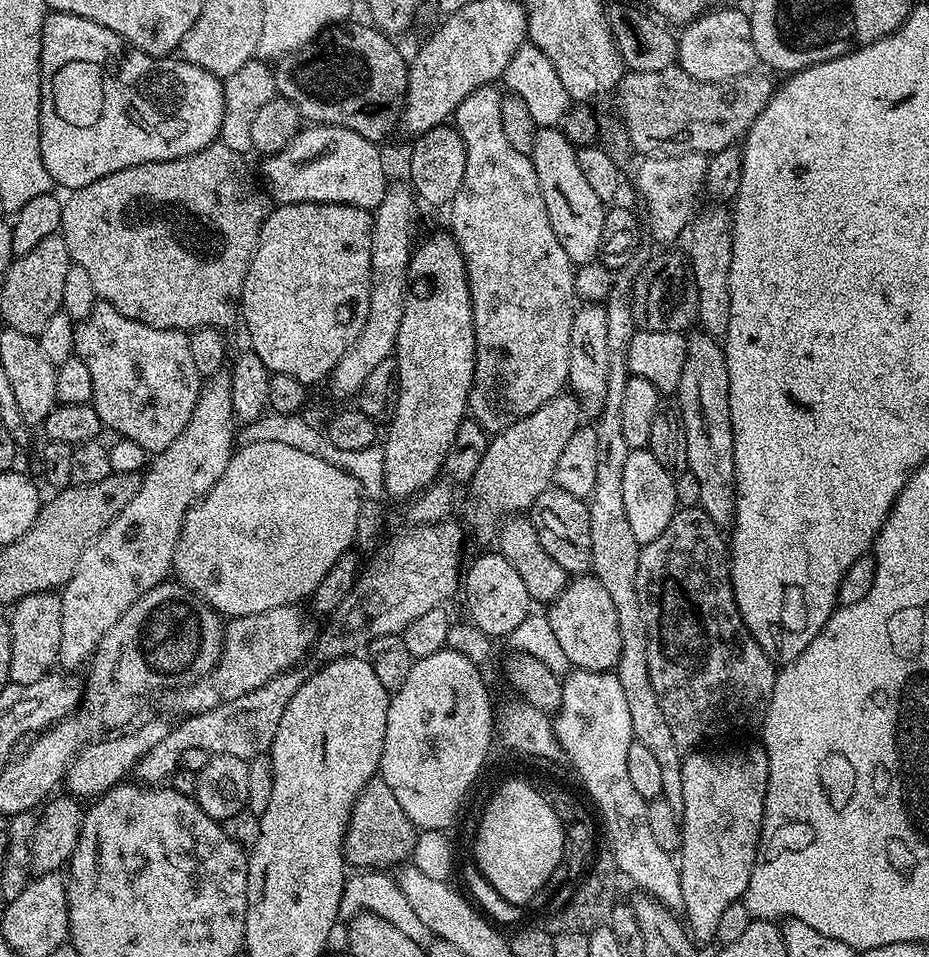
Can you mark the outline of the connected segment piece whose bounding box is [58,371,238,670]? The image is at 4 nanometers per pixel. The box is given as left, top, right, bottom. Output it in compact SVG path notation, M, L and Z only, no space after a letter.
M227 371L215 372L203 381L194 414L190 414L190 422L186 422L186 430L182 430L182 434L178 434L178 438L174 438L166 450L155 453L150 467L143 473L138 494L126 502L118 518L114 518L114 522L110 522L110 526L98 534L86 554L82 554L78 566L74 566L70 582L59 593L62 602L62 642L58 664L61 669L83 669L91 661L110 626L114 626L114 622L118 622L118 618L122 618L122 614L126 614L126 610L130 610L130 606L134 606L142 594L169 579L173 571L174 550L178 546L186 514L209 492L214 482L222 478L234 451L232 440L234 444L237 432L238 424L232 415L230 402L230 375Z

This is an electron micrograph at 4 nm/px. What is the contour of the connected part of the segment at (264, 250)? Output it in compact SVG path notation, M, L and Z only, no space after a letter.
M302 202L301 204L281 204L273 207L264 217L264 225L254 250L254 258L250 262L250 270L246 270L246 282L240 295L239 315L244 316L244 328L248 331L251 351L262 358L269 373L290 374L290 378L298 378L306 386L312 386L315 380L331 377L334 366L346 354L346 350L362 334L362 326L366 326L366 314L370 310L370 278L372 277L372 218L373 213L352 205L319 204Z

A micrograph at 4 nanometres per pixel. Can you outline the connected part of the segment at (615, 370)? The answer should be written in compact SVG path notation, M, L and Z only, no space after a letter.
M631 267L619 269L618 275L612 281L612 289L606 301L606 331L609 335L610 345L610 375L606 381L606 402L600 411L594 427L598 434L597 443L597 472L594 490L586 498L588 513L590 514L590 542L592 543L592 572L596 580L606 586L610 598L614 602L614 611L618 614L618 630L622 634L622 654L618 658L614 669L618 682L622 682L622 691L626 697L626 707L630 710L630 726L632 727L633 741L650 749L653 758L660 767L662 777L662 790L660 796L670 802L674 814L683 817L684 803L682 802L682 762L684 756L678 742L674 742L674 734L670 734L670 726L666 723L666 714L662 714L662 706L658 706L658 694L654 694L654 686L650 683L650 666L646 662L646 646L648 645L648 631L642 614L642 606L636 589L638 578L638 558L640 557L641 544L636 541L630 530L630 522L626 519L626 505L622 499L622 473L626 467L626 458L629 449L626 446L626 437L622 431L622 401L626 395L626 382L630 375L628 371L628 347L638 330L636 316L632 312L632 286L634 272Z

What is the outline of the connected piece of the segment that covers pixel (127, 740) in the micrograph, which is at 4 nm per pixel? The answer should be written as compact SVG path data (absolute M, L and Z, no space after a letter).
M148 720L137 732L125 731L123 734L112 734L107 738L101 738L88 744L76 755L72 760L72 765L68 767L66 773L67 791L77 798L85 798L84 796L99 798L103 796L115 784L121 783L127 777L124 776L127 772L129 775L135 769L136 763L142 758L142 754L146 754L146 750L151 750L155 744L162 742L162 738L166 738L169 727L169 721Z

